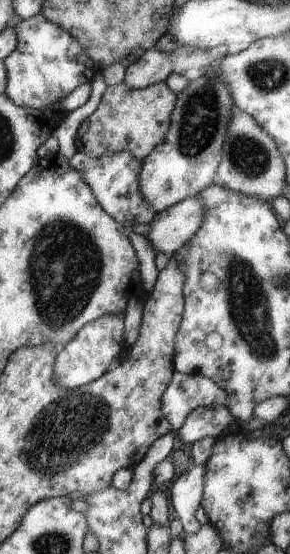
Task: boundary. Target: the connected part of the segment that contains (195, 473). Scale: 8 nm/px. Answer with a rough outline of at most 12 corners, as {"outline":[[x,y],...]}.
{"outline":[[195,466],[172,483],[169,503],[186,534],[202,527],[205,467]]}

